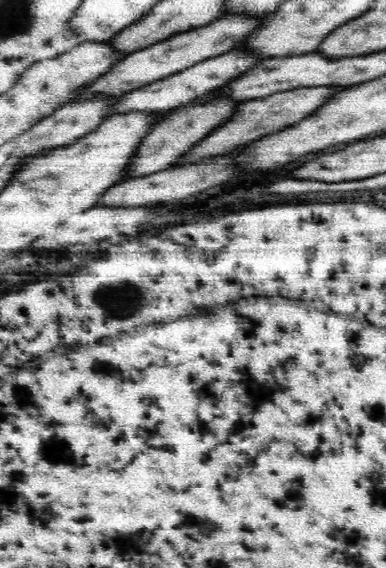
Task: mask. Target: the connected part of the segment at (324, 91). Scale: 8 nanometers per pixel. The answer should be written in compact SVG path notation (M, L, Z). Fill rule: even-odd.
M342 86L299 87L281 91L266 98L244 101L234 109L234 115L230 115L230 119L226 119L226 123L222 123L218 129L214 129L210 135L206 135L202 141L198 141L196 147L186 151L186 154L178 159L178 163L174 163L172 166L207 160L222 155L222 153L228 153L250 141L272 135L276 131L282 131L294 123L300 123L307 116L314 115L326 103L326 99L337 95L340 89Z

